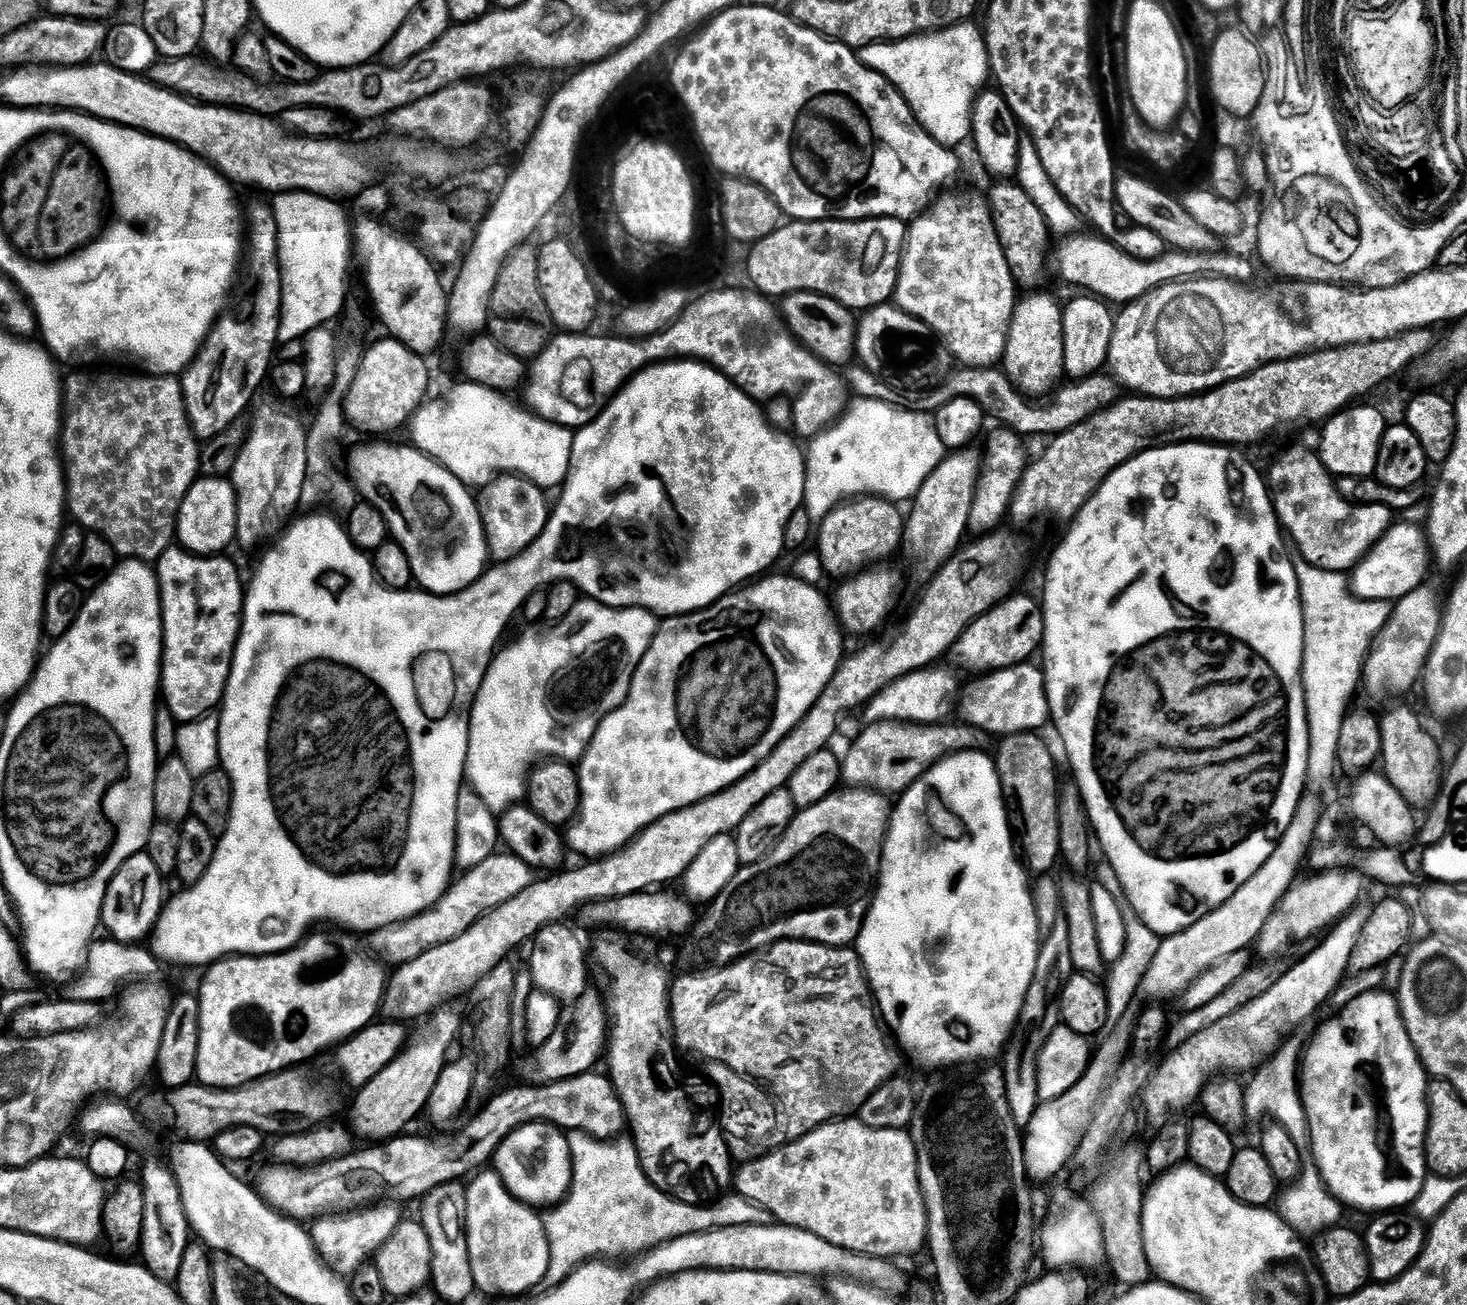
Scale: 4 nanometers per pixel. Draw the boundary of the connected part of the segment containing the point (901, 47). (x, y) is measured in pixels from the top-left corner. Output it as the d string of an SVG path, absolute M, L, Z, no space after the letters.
M970 30L966 38L952 42L942 39L942 36L928 34L906 40L871 44L865 48L870 64L872 59L871 67L899 88L904 86L904 82L917 80L920 72L918 65L926 66L929 84L938 88L934 94L936 110L930 111L920 124L929 136L948 149L958 148L958 145L971 139L976 97L985 87L983 84L986 78L988 80L990 76L987 46L983 35L979 31L976 33Z

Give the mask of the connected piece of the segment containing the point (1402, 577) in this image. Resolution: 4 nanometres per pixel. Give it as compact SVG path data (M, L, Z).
M1393 523L1385 536L1351 573L1351 591L1362 600L1399 602L1425 583L1424 575L1428 572L1428 562L1430 564L1430 547L1425 533L1421 529L1419 532L1412 524Z

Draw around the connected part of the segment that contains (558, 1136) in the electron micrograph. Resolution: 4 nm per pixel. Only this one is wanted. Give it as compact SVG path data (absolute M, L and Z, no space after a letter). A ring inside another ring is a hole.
M529 1122L514 1128L511 1133L499 1141L500 1149L496 1152L495 1171L505 1178L520 1176L514 1195L526 1204L541 1206L540 1204L555 1205L563 1201L572 1186L572 1151L568 1148L568 1137L560 1128L551 1123Z

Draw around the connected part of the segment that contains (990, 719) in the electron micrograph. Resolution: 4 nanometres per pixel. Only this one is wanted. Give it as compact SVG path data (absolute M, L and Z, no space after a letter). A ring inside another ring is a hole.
M1034 664L1016 665L1013 668L997 669L991 673L990 680L994 684L1004 684L1008 692L999 695L988 695L980 698L980 688L974 684L970 688L970 696L966 702L965 721L981 728L989 735L1003 738L1011 734L1020 734L1040 730L1044 723L1051 719L1051 708L1048 702L1047 689L1043 669Z

